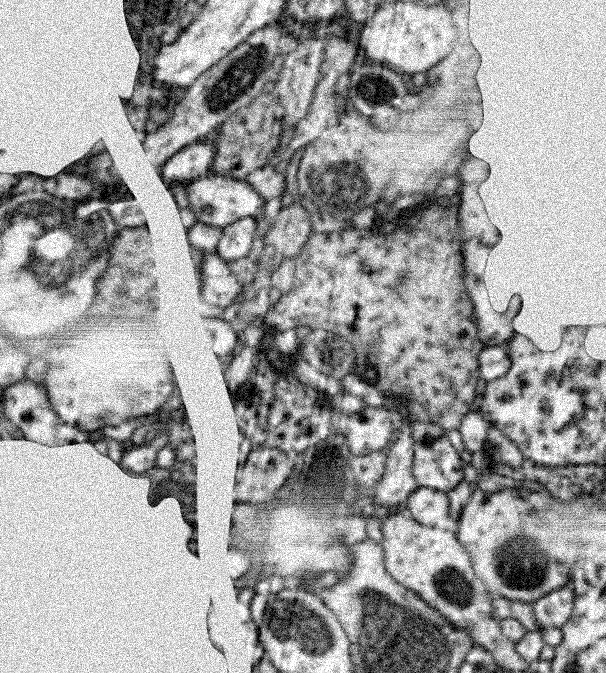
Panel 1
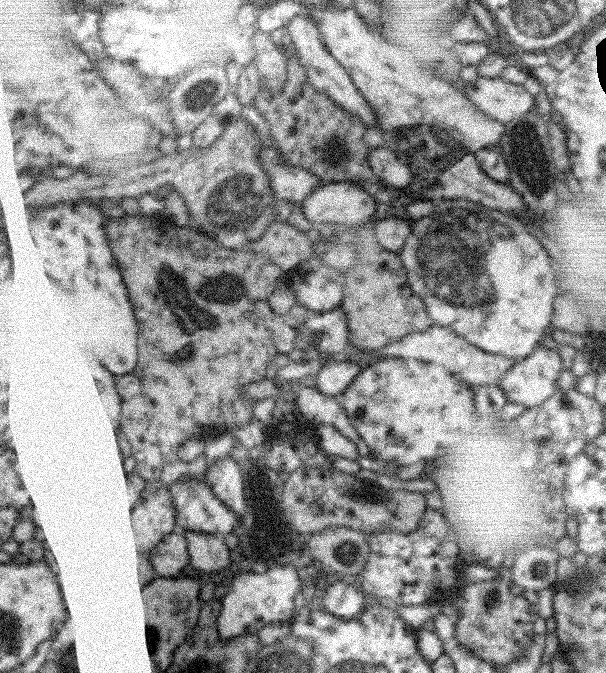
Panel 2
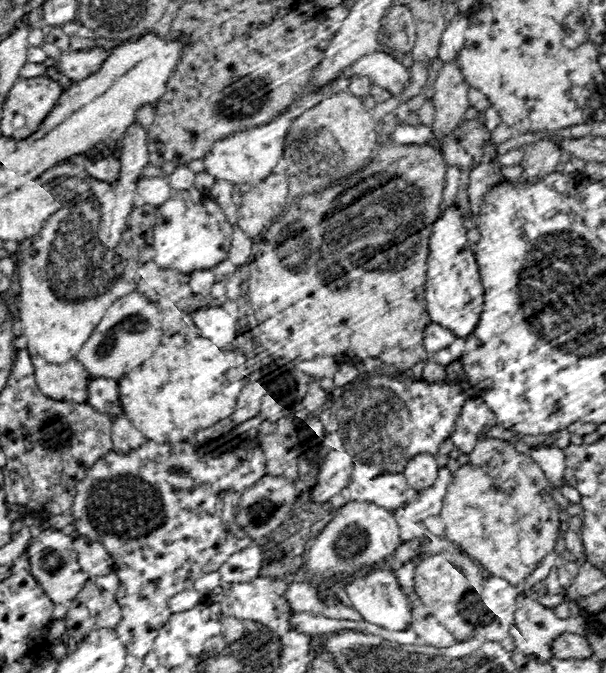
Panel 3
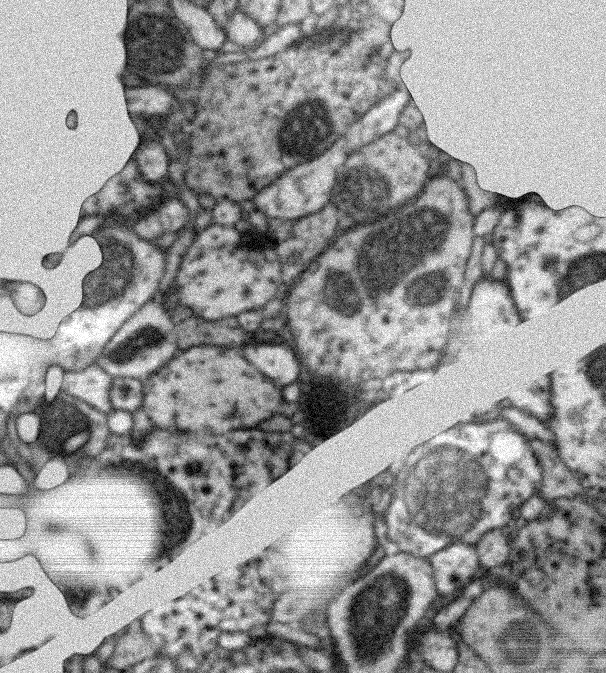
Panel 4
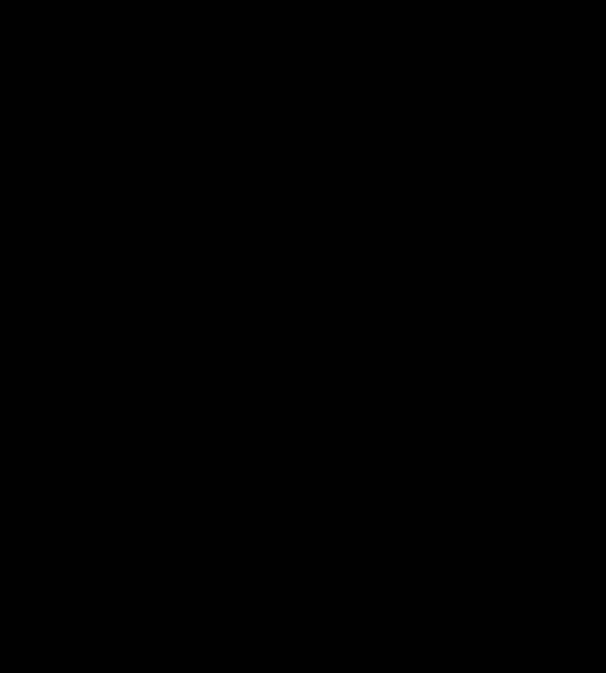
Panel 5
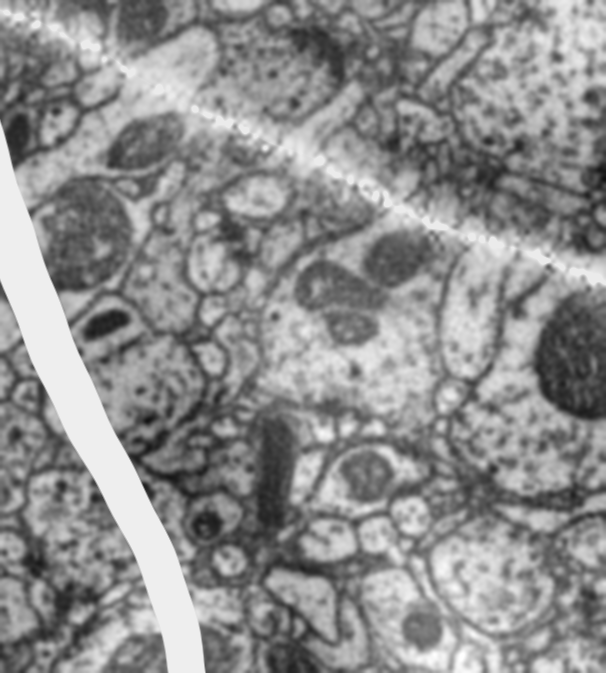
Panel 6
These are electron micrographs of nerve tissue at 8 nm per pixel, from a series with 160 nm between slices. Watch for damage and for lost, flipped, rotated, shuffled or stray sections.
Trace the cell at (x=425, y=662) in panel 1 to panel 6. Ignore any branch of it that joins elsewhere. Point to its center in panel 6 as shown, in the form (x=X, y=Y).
(x=353, y=652)

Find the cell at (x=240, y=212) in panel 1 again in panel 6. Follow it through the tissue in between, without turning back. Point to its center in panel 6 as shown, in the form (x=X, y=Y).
(x=258, y=196)

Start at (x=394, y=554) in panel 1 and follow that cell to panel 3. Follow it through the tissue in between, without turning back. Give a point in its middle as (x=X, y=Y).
(x=467, y=599)

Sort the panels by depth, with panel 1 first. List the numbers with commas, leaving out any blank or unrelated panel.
1, 2, 6, 3, 4

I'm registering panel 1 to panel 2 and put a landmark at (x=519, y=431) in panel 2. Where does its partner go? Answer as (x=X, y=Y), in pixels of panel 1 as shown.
(x=16, y=416)

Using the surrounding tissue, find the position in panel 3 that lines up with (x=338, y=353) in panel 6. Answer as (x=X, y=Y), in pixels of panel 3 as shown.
(x=335, y=305)

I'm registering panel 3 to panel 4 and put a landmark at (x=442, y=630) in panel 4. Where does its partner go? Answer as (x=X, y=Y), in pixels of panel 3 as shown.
(x=397, y=591)

